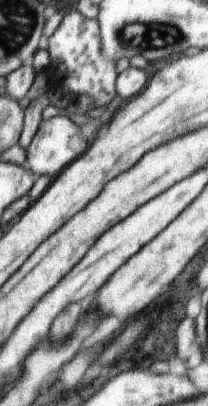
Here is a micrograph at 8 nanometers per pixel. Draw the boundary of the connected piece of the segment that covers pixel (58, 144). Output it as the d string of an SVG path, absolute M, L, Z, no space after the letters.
M56 115L40 122L26 150L31 173L50 177L62 173L62 168L86 152L86 140L68 116Z

